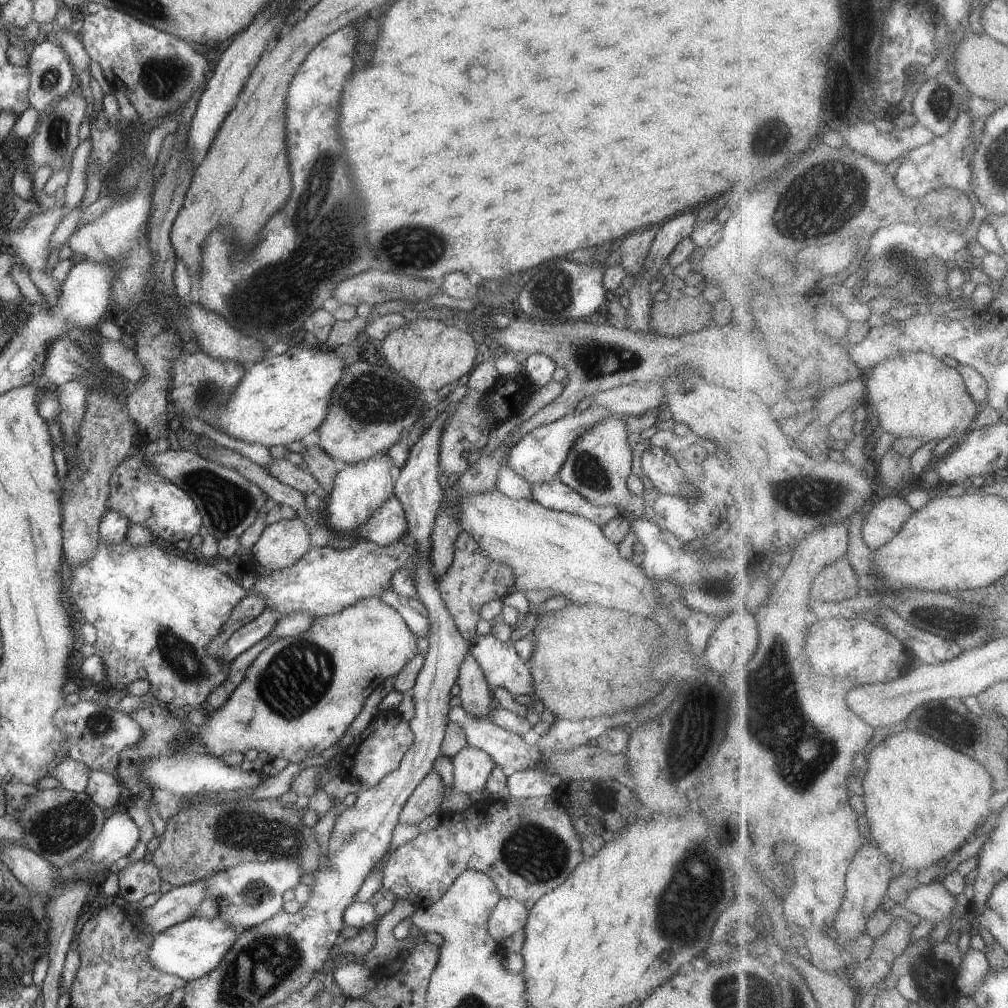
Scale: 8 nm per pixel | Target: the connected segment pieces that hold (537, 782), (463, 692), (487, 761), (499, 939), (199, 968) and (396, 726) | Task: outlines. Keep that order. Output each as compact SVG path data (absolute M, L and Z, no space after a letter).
M539 770L518 771L506 780L511 798L540 798L554 795L562 778L556 773Z
M468 652L466 660L462 662L458 674L457 684L460 686L461 706L476 718L490 719L490 714L496 701L492 695L492 690L488 686L480 664L476 662L476 658Z
M466 744L454 758L453 790L460 793L471 794L486 788L486 782L492 774L496 764L494 760L478 748Z
M502 897L490 912L488 934L502 947L504 940L514 933L524 932L528 915L528 908L523 902L517 901L515 898Z
M193 916L156 935L148 948L148 958L150 964L162 974L176 976L187 982L192 981L218 968L218 964L222 962L222 958L226 956L226 952L230 950L230 946L234 944L242 930L230 924L226 926L226 922L220 916L212 920Z
M397 711L379 712L362 734L344 749L339 771L345 778L359 784L361 788L376 786L386 774L400 767L404 754L414 745L414 734L409 723Z

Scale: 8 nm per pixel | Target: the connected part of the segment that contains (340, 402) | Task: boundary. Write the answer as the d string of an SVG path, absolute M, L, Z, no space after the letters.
M356 362L350 366L348 376L342 375L341 378L342 380L334 387L326 420L318 429L319 446L337 462L360 464L377 455L386 455L388 450L400 440L404 428L419 426L423 418L422 412L428 410L424 405L427 394L417 389L399 372L386 366L374 366L370 362Z

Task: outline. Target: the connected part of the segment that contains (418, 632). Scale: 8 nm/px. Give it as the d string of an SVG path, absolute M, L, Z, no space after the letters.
M392 586L386 588L378 598L402 616L406 626L414 632L417 639L426 639L428 632L430 632L430 622L428 622L428 612L426 612L426 608L420 599L416 597L404 598L404 596L396 594Z

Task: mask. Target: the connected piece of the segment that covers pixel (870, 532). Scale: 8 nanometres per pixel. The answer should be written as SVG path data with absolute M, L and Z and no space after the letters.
M902 495L877 499L868 509L865 520L865 539L878 551L894 540L917 510Z

